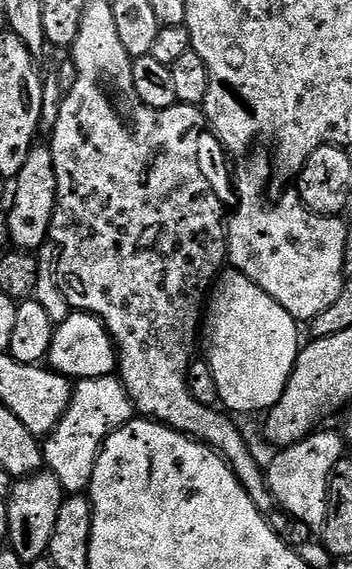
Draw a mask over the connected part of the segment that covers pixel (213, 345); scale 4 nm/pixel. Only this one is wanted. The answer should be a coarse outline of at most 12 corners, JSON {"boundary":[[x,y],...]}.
{"boundary":[[221,272],[202,345],[229,414],[286,391],[298,322],[258,283]]}

